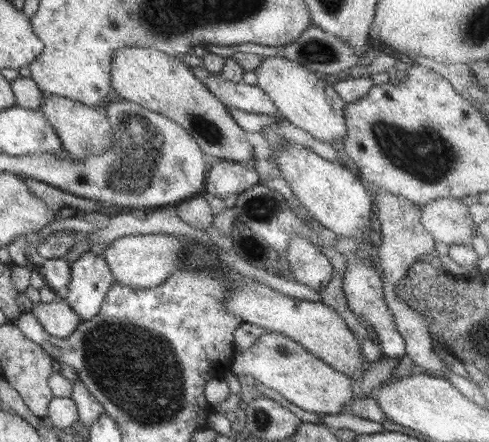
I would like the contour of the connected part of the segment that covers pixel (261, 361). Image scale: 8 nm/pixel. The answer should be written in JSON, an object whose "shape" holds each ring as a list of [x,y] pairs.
{"shape":[[[278,332],[263,333],[251,348],[240,353],[235,352],[232,372],[237,376],[250,375],[263,386],[279,392],[301,410],[318,415],[345,412],[348,405],[354,401],[355,380],[331,368],[300,344]]]}

